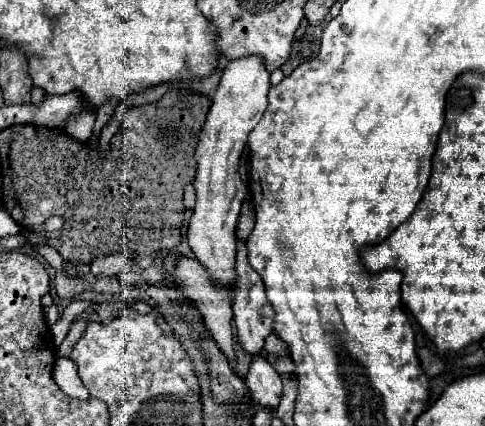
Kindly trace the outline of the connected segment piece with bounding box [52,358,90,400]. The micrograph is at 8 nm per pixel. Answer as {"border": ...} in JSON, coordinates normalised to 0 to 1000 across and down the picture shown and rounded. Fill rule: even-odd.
{"border":[[[120,840],[115,854],[111,854],[111,869],[107,869],[107,887],[115,897],[115,906],[148,930],[148,934],[165,934],[165,939],[177,939],[186,925],[181,915],[173,911],[173,901],[165,897],[165,883],[157,873],[157,859],[140,845],[140,840]]]}

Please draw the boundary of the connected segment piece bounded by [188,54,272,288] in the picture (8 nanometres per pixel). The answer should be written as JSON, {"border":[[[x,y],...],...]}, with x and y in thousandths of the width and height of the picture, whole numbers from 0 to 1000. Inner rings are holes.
{"border":[[[532,127],[466,146],[462,188],[441,216],[437,249],[404,347],[404,484],[388,526],[388,573],[412,620],[429,634],[441,667],[482,676],[487,638],[487,521],[495,484],[507,460],[507,432],[491,413],[491,385],[507,343],[511,315],[536,286],[548,258],[548,225],[557,211],[557,174],[544,164],[544,136]]]}

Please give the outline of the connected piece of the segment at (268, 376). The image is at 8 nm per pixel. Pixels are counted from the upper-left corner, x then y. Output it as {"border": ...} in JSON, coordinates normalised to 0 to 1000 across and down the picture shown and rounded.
{"border":[[[544,836],[520,840],[515,873],[507,883],[507,906],[515,915],[515,934],[524,948],[569,962],[581,934],[581,887],[553,854]]]}

